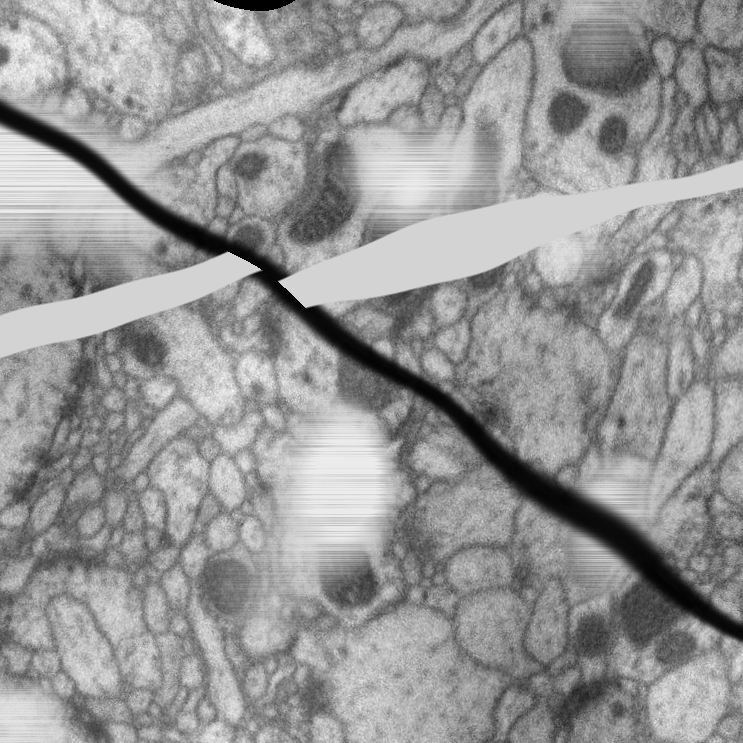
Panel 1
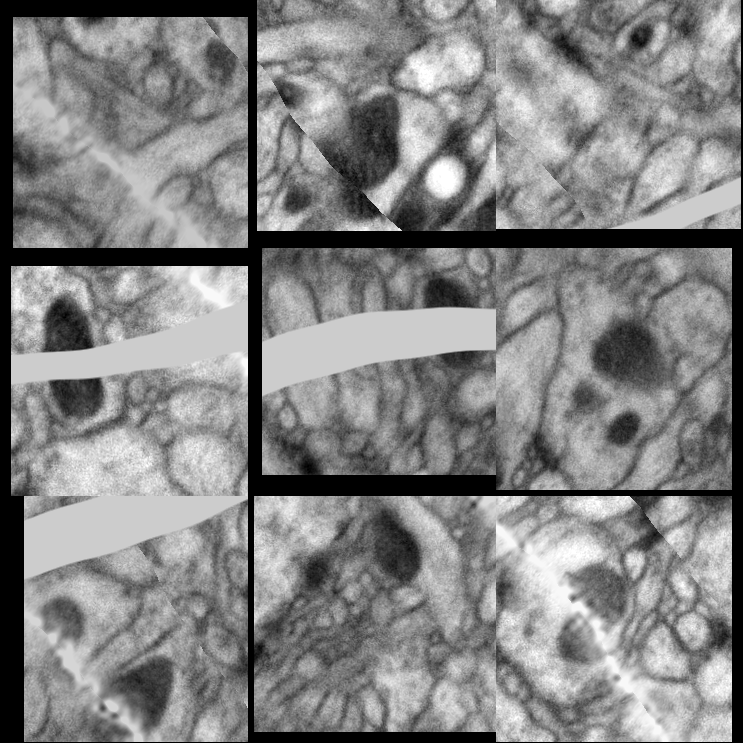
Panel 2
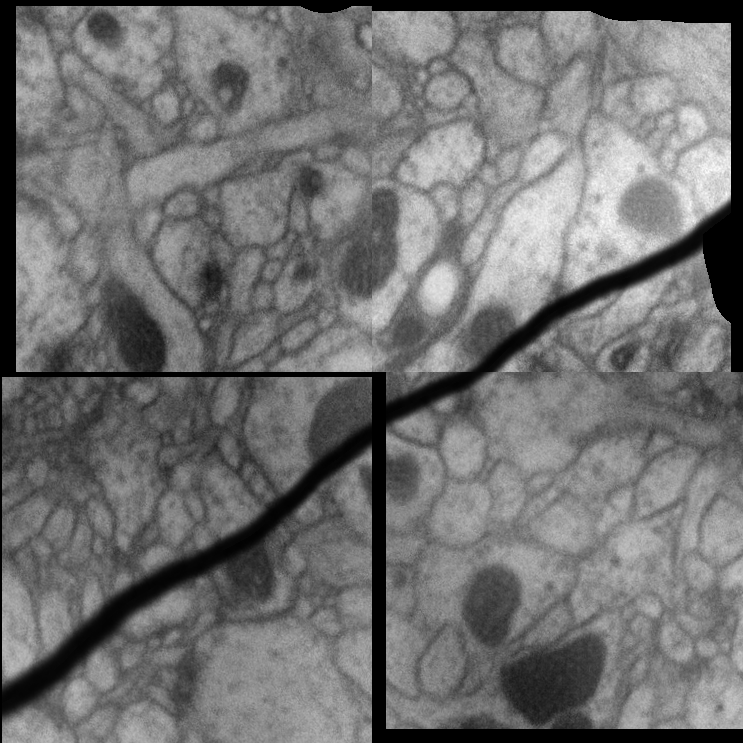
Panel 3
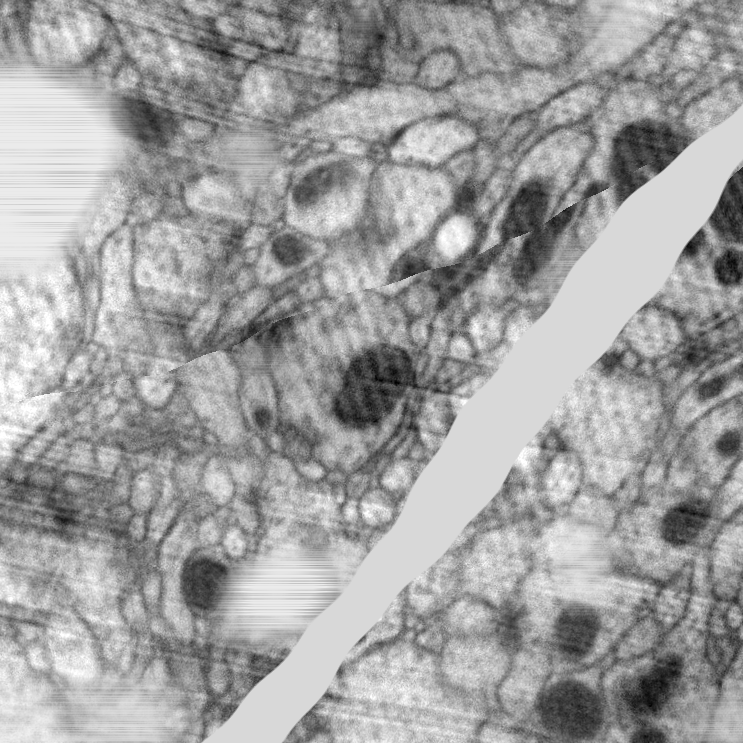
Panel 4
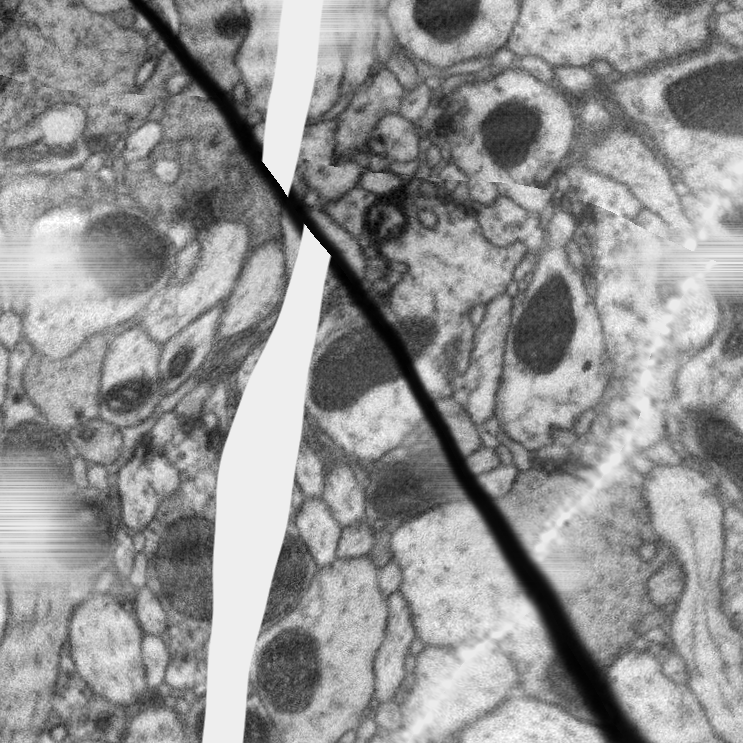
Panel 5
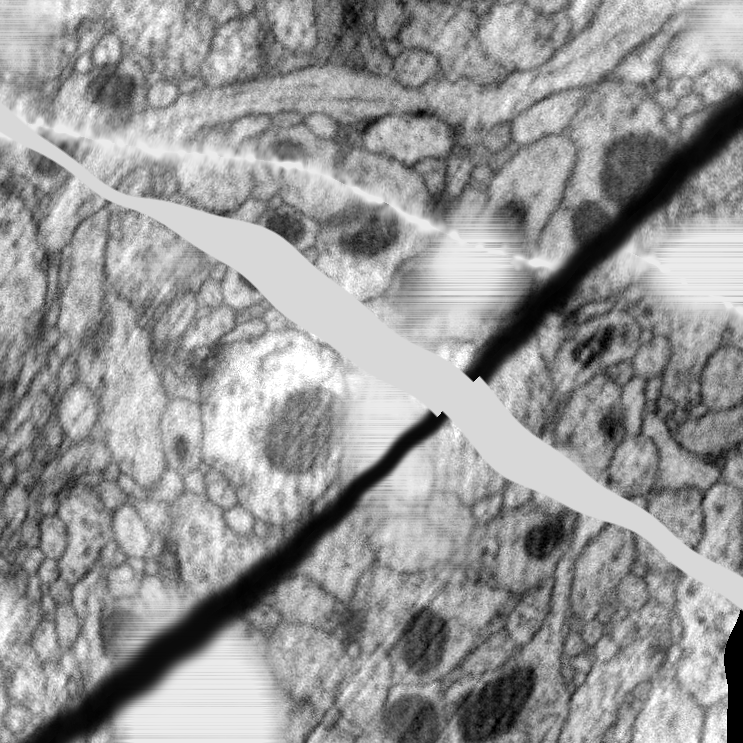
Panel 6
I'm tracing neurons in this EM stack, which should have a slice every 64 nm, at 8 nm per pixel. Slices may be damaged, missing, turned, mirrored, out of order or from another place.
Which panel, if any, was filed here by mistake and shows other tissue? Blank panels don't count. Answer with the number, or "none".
5

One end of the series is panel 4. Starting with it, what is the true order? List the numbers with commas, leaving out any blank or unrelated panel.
4, 6, 1, 2, 3

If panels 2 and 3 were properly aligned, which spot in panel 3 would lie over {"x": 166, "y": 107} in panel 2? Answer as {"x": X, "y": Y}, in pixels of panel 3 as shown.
{"x": 173, "y": 125}

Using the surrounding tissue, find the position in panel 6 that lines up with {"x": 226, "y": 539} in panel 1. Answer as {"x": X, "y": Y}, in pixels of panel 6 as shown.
{"x": 124, "y": 589}

